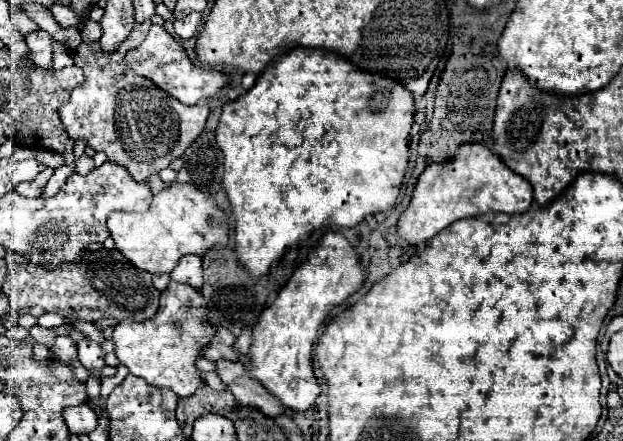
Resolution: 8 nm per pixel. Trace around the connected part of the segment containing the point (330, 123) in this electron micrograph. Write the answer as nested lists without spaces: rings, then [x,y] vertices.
[[[295,48],[283,56],[277,56],[269,68],[257,78],[255,86],[247,90],[243,96],[233,100],[231,104],[223,106],[221,120],[217,126],[217,144],[223,152],[223,164],[225,164],[225,174],[223,174],[223,192],[227,194],[227,200],[231,204],[231,212],[235,218],[235,254],[241,264],[241,268],[247,272],[249,278],[257,280],[269,272],[269,268],[281,260],[291,248],[299,246],[303,238],[311,236],[315,230],[325,228],[325,226],[341,226],[341,228],[353,228],[357,226],[367,214],[375,212],[385,212],[389,210],[401,190],[403,176],[407,170],[409,162],[409,152],[407,152],[407,138],[409,130],[413,124],[413,98],[409,90],[403,86],[397,86],[389,78],[381,78],[377,74],[365,74],[363,70],[355,68],[351,62],[345,62],[345,58],[337,54],[329,54],[325,50],[313,48]]]

